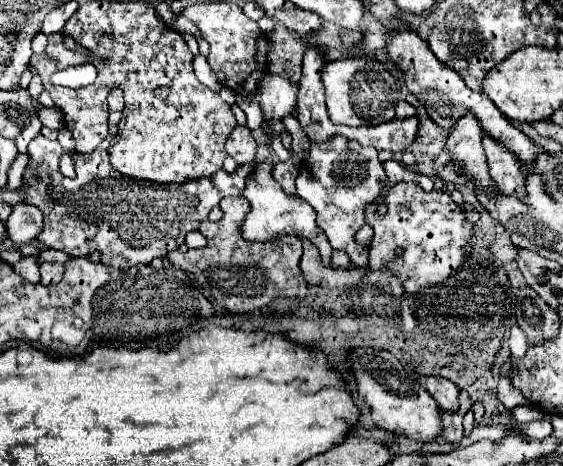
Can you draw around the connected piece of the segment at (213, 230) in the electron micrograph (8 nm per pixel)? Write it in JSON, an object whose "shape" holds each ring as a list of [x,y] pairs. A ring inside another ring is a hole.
{"shape":[[[244,196],[224,198],[220,208],[224,212],[222,220],[202,222],[208,244],[200,250],[188,250],[184,254],[174,250],[168,254],[168,260],[178,268],[196,274],[200,286],[208,290],[218,300],[218,304],[228,308],[232,314],[264,310],[278,298],[302,300],[308,290],[308,282],[300,272],[302,242],[296,236],[280,236],[280,240],[272,240],[272,244],[248,242],[240,236],[240,224],[248,214],[248,200],[244,200]]]}

